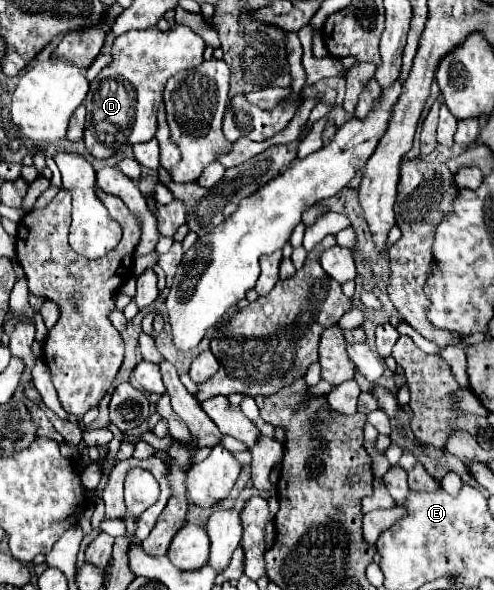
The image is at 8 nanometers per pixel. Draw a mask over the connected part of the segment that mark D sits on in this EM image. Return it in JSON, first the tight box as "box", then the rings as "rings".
{"box":[83,25,205,159],"rings":[[[175,25],[171,31],[149,27],[115,37],[111,49],[115,61],[91,81],[85,99],[87,123],[83,141],[91,157],[109,159],[123,149],[123,143],[135,145],[153,139],[157,131],[157,107],[167,79],[181,69],[197,67],[203,61],[205,47],[205,41],[185,25]]]}

